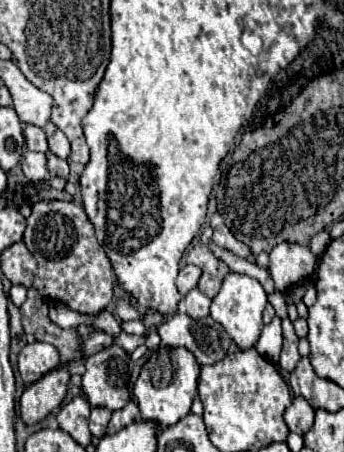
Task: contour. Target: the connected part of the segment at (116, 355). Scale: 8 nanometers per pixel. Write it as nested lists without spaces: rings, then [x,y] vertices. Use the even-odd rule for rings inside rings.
[[[110,346],[104,348],[98,354],[92,354],[86,358],[86,372],[82,374],[82,390],[92,406],[102,406],[108,408],[110,412],[120,410],[126,406],[130,400],[130,390],[128,390],[128,354],[122,348]]]

